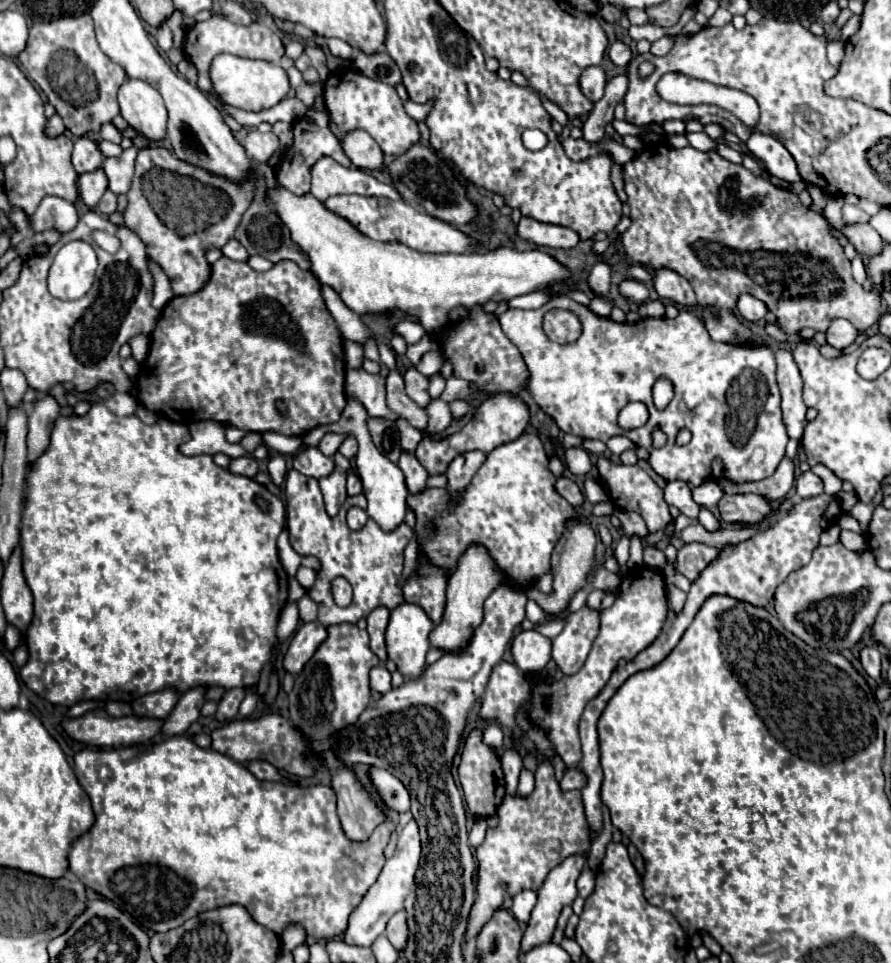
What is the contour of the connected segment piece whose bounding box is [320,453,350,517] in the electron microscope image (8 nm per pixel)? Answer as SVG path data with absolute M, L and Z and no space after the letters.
M340 453L334 455L334 461L336 461L336 467L334 471L320 479L320 489L322 489L322 495L324 495L324 503L326 503L326 513L330 517L336 517L340 505L346 501L346 475L348 475L348 469L350 469L350 461L346 457L340 457Z

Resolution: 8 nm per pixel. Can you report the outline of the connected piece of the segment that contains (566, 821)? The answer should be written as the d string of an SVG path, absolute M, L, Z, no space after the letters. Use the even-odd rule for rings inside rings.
M544 759L536 769L536 787L530 795L506 795L498 807L498 825L488 827L484 843L476 847L478 881L476 899L468 917L464 945L480 933L506 897L524 889L538 891L546 875L570 855L588 855L592 833L588 831L580 791L562 791L554 775L554 765Z

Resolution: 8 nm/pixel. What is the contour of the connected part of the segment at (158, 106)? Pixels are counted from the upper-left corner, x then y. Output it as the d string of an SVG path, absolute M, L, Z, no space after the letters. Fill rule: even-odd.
M128 79L118 93L122 117L150 141L166 137L166 107L160 93L140 79Z

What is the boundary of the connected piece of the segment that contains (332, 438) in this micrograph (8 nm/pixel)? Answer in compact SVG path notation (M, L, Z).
M328 433L328 435L324 435L322 437L322 441L320 441L320 445L318 445L318 449L324 453L324 455L328 455L328 457L332 457L336 451L338 451L338 447L340 447L340 443L346 439L346 435L336 435L336 433Z

